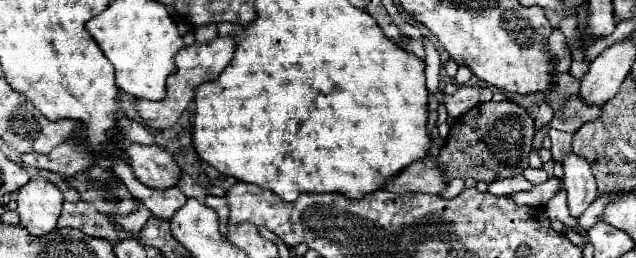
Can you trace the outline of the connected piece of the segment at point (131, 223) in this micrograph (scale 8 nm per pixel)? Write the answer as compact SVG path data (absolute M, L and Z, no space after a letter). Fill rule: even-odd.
M139 203L139 211L137 213L131 213L127 217L111 217L111 221L115 225L121 225L125 231L129 233L139 233L143 229L143 225L147 223L147 219L151 217L151 211L145 209L143 203Z

